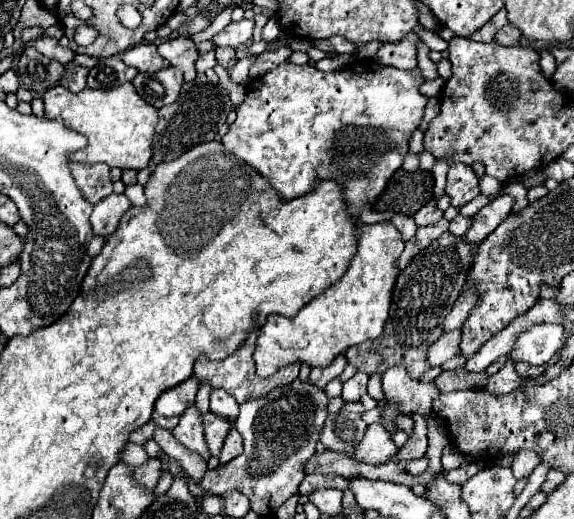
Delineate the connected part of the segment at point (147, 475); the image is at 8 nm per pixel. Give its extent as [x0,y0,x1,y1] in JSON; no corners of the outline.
[136,459,162,487]

